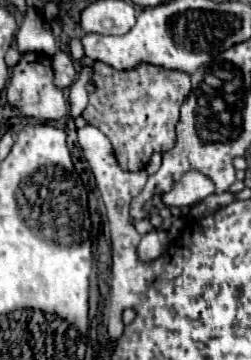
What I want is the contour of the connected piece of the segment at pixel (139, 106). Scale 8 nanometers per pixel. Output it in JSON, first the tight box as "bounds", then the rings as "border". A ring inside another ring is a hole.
{"bounds":[84,62,190,172],"border":[[[96,62],[94,66],[94,74],[92,74],[92,82],[96,84],[96,92],[90,94],[90,102],[84,110],[84,118],[88,120],[88,124],[96,126],[98,130],[102,130],[114,146],[114,154],[120,162],[120,166],[124,170],[130,172],[138,172],[142,168],[146,168],[150,156],[154,152],[168,152],[174,142],[176,142],[176,122],[180,116],[180,106],[184,102],[184,98],[190,92],[190,76],[178,70],[164,70],[158,66],[150,66],[150,64],[140,64],[134,70],[114,70],[108,64]]]}

